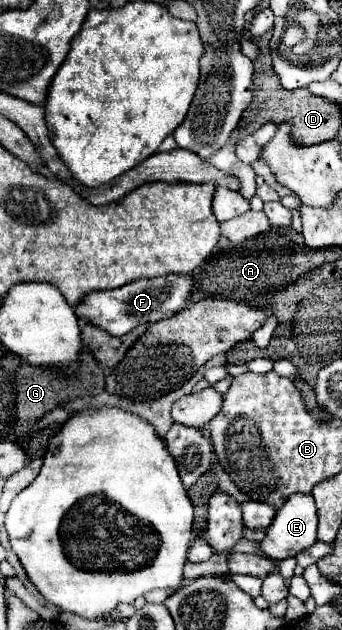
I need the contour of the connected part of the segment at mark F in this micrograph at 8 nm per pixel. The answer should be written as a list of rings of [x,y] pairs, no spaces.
[[[169,273],[163,277],[151,277],[151,279],[141,277],[123,287],[117,287],[117,289],[91,293],[85,301],[81,301],[81,305],[77,307],[75,313],[93,325],[99,325],[101,329],[105,329],[111,335],[125,335],[139,323],[155,323],[155,321],[173,317],[177,311],[185,309],[185,305],[189,303],[189,299],[195,291],[195,285],[197,283],[195,283],[193,275]]]

